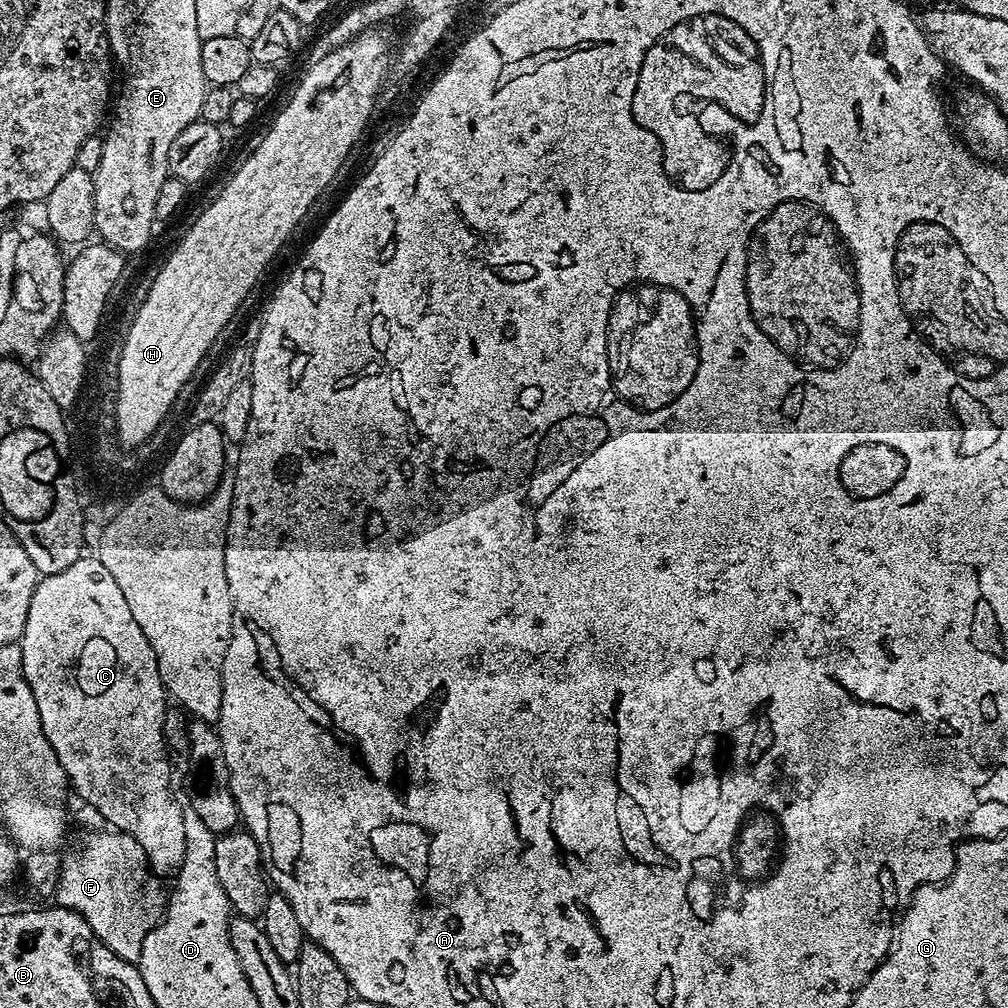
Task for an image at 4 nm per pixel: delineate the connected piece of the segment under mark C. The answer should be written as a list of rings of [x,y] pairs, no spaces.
[[[84,554],[78,562],[74,562],[74,566],[53,576],[37,579],[34,598],[30,598],[30,614],[26,614],[26,626],[18,643],[22,654],[20,665],[26,682],[34,694],[34,702],[38,702],[38,718],[42,718],[42,730],[54,754],[58,754],[58,762],[62,770],[68,775],[71,791],[76,791],[108,823],[105,825],[111,826],[117,832],[130,834],[130,838],[137,840],[142,846],[149,869],[157,877],[175,877],[185,857],[185,823],[181,797],[176,797],[176,792],[172,789],[172,764],[168,761],[170,752],[164,742],[166,711],[164,683],[158,674],[154,650],[150,650],[150,642],[146,642],[146,634],[142,634],[142,626],[134,622],[134,614],[130,614],[130,605],[126,602],[122,589],[118,587],[118,582],[114,582],[110,570],[106,570],[106,566],[102,566],[102,562],[95,555]]]

